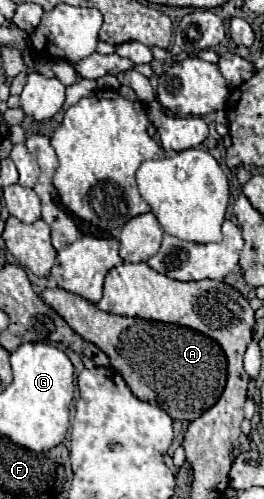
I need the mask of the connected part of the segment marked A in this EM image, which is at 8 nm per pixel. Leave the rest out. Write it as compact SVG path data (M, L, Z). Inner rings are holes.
M63 288L45 290L41 298L81 338L93 342L109 356L111 366L123 376L139 400L159 404L173 420L191 422L221 398L227 382L227 358L221 346L209 336L177 324L115 316Z

